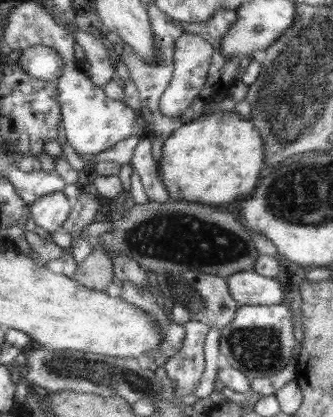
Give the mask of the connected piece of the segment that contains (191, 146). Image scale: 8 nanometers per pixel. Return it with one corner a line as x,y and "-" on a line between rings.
217,110
203,114
196,121
176,130
166,140
159,164
162,170
159,176
166,184
172,200
190,203
208,202
208,204
212,202
215,205
226,204
248,194
256,184
258,172
262,170
262,142
250,124
252,123
242,120
242,117
233,111

